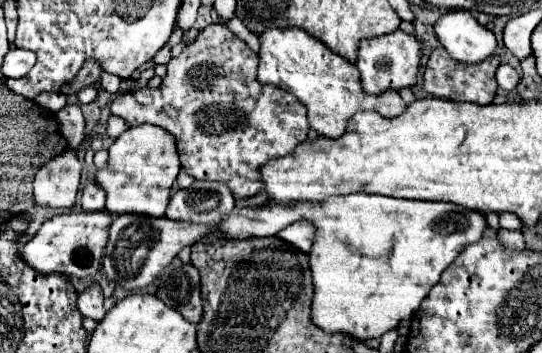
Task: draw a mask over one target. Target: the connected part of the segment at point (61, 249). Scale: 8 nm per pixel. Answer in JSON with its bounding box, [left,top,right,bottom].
[20,212,110,278]

